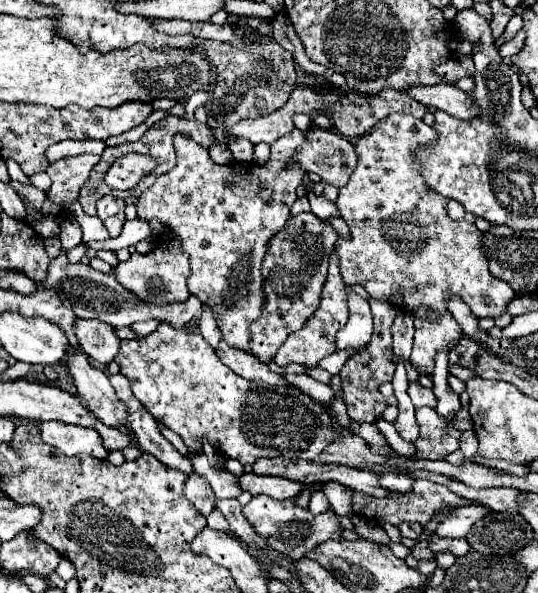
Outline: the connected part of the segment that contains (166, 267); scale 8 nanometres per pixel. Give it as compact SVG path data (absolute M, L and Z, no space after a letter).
M165 227L165 233L163 233L161 241L169 241L169 245L161 243L161 247L155 247L147 255L133 253L127 261L117 265L115 277L127 291L131 291L143 303L159 305L159 307L173 305L173 303L185 303L187 297L191 295L189 289L187 289L187 277L191 273L189 257L181 251L181 245L177 243L177 237L171 235L171 231L167 227Z

